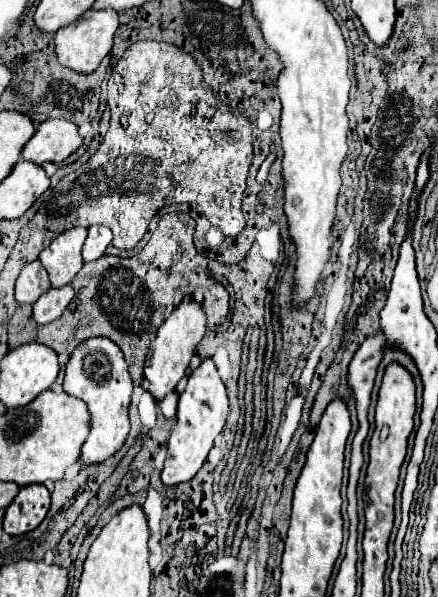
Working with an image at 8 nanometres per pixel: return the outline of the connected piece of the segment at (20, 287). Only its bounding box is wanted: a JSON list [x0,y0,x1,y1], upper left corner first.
[16,261,52,305]

